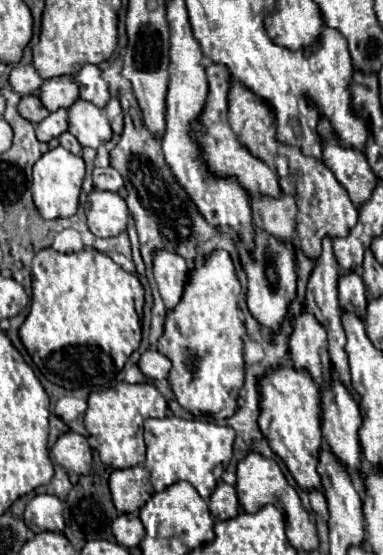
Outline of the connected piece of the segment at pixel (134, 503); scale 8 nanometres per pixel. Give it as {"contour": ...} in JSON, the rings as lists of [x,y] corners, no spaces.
{"contour":[[[142,466],[114,470],[110,474],[110,492],[118,512],[136,512],[154,494],[150,474]]]}

